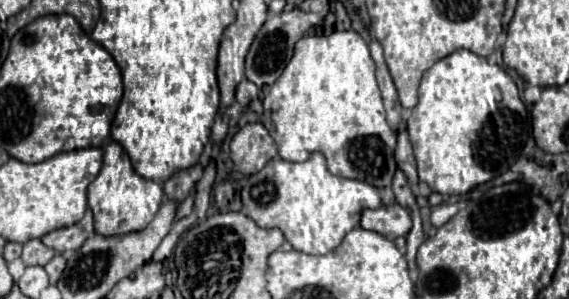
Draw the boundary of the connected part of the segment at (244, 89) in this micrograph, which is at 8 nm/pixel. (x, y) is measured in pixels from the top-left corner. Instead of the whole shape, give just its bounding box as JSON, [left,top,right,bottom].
[236,79,258,105]

